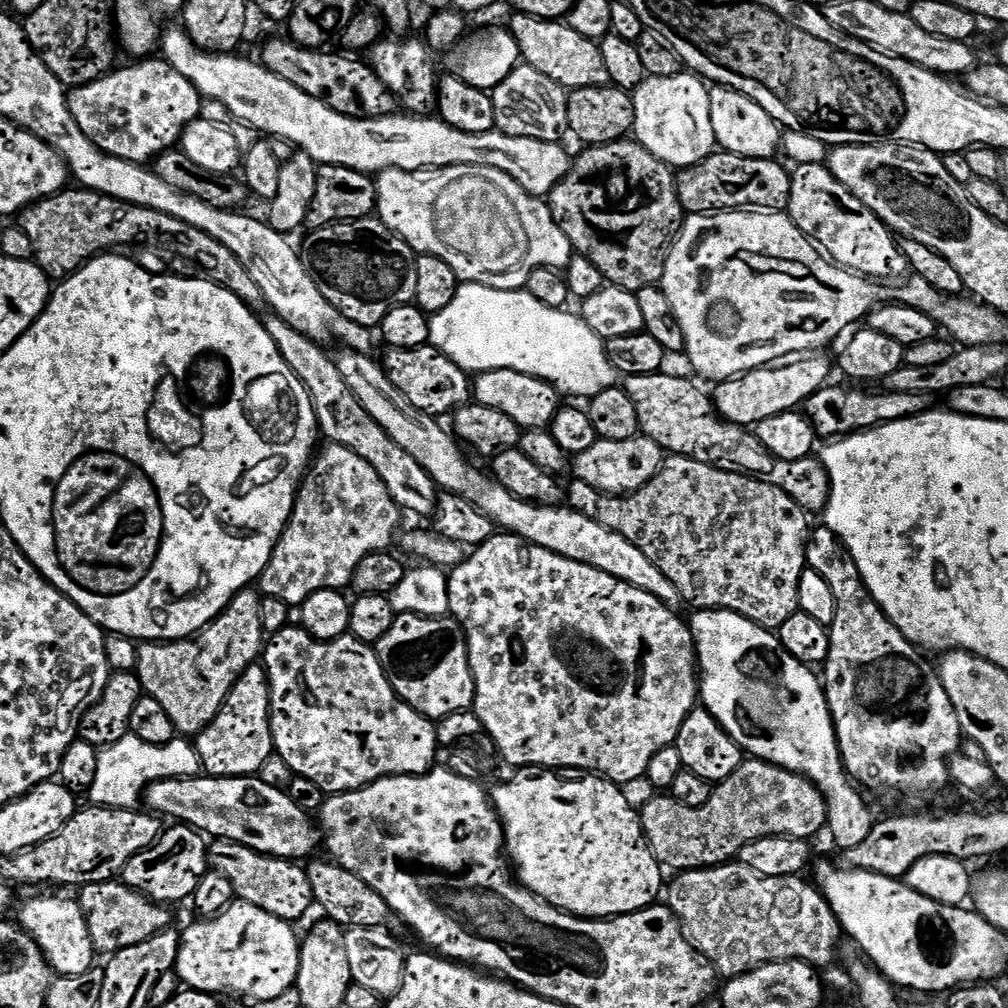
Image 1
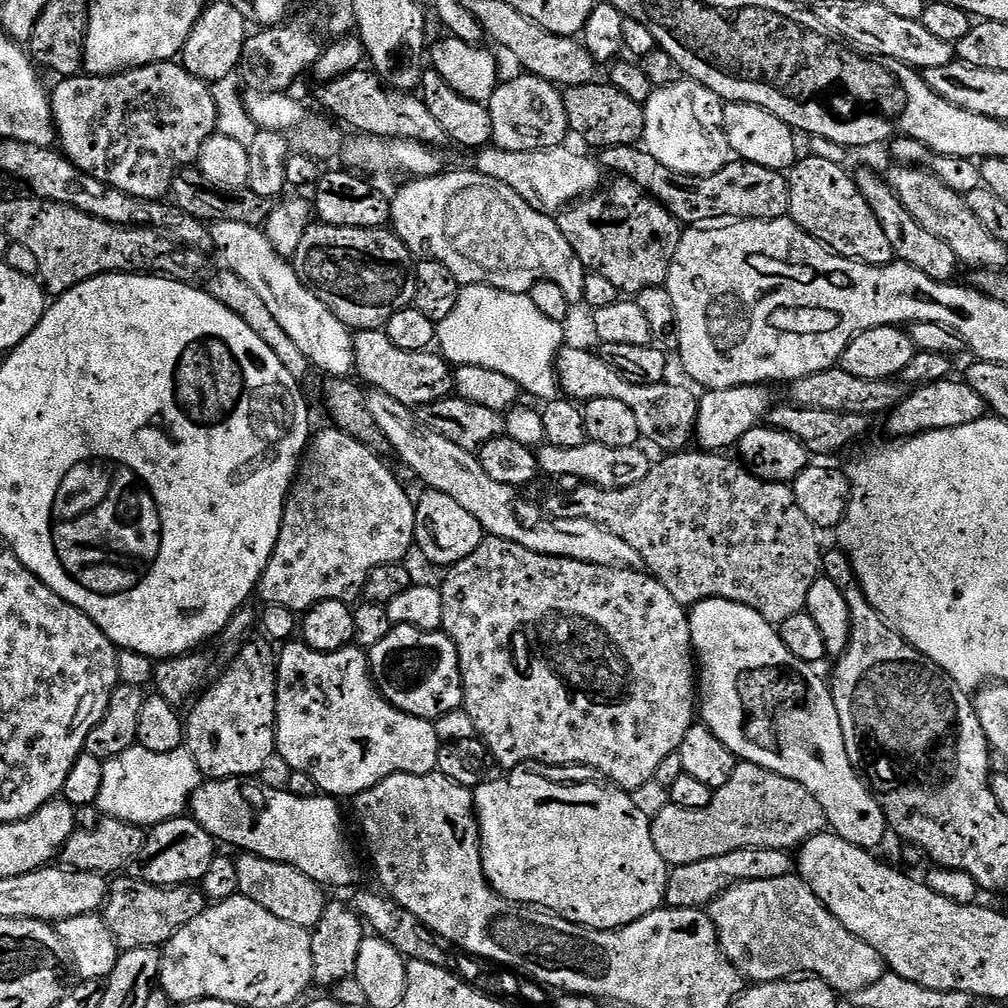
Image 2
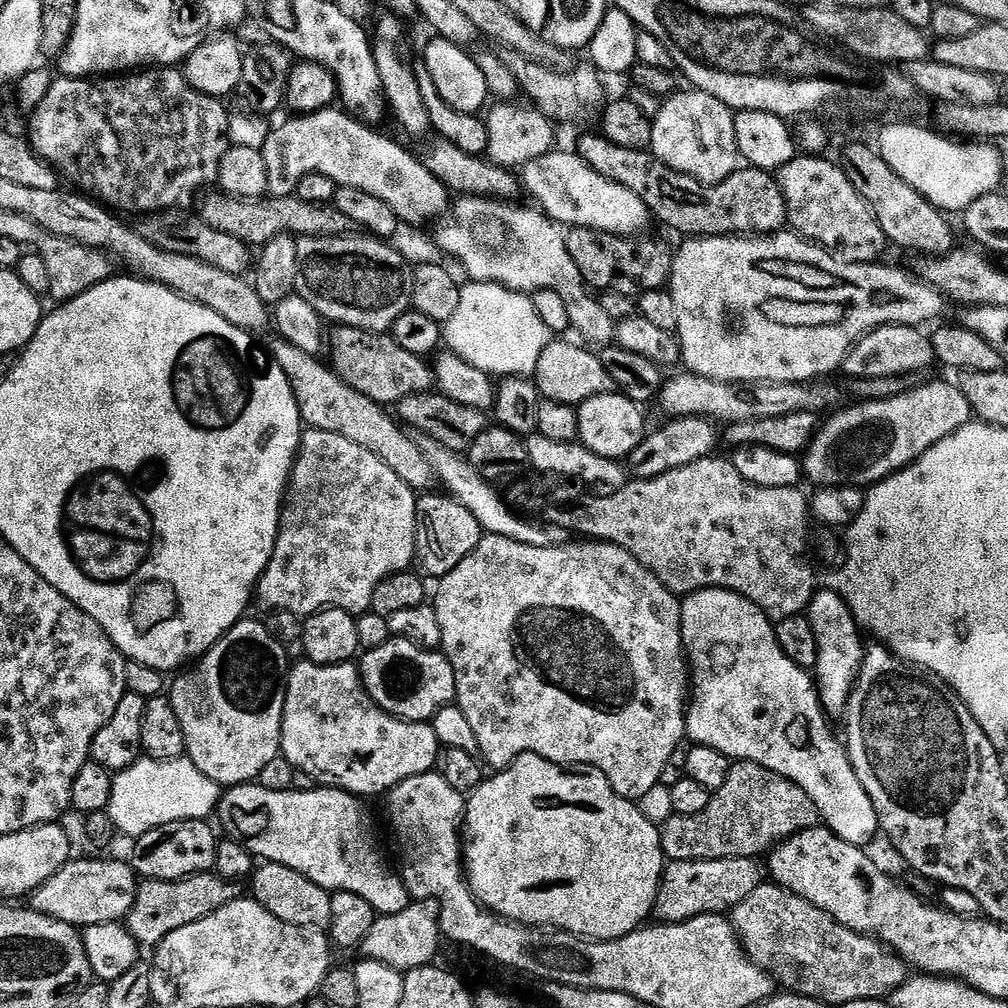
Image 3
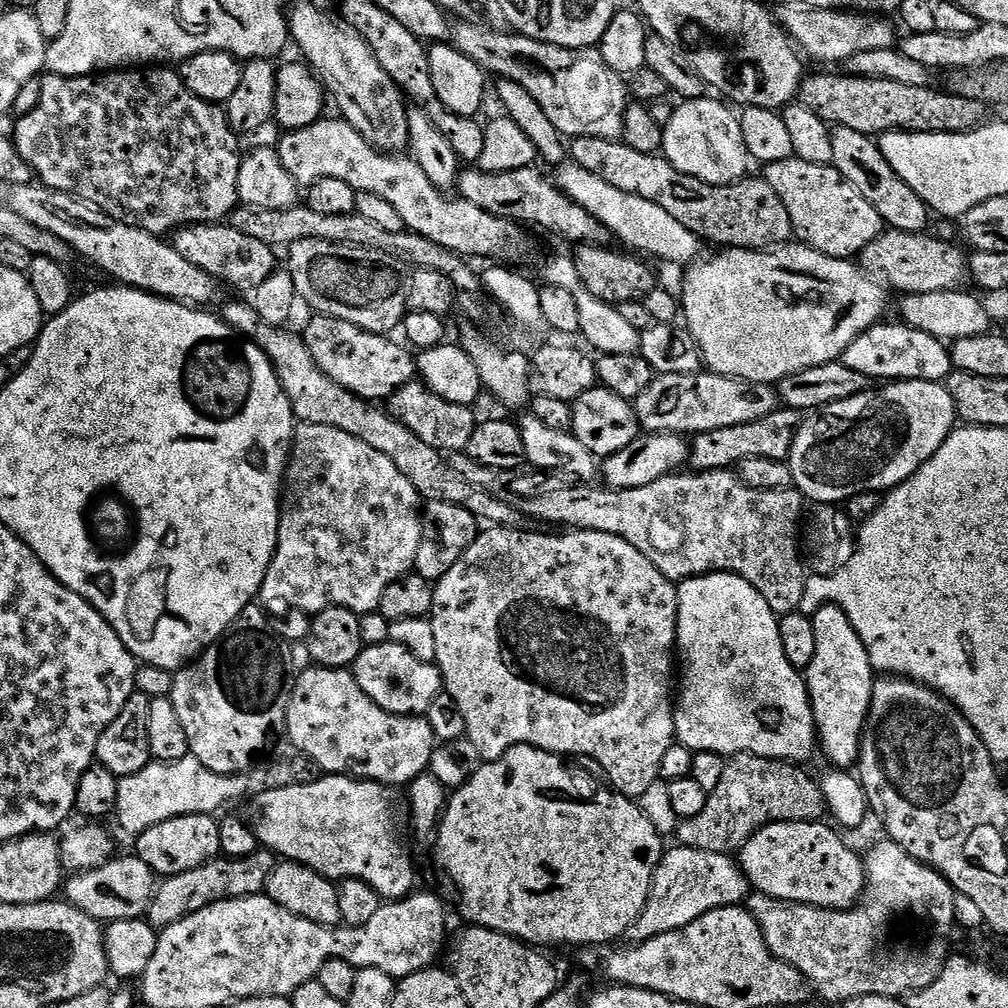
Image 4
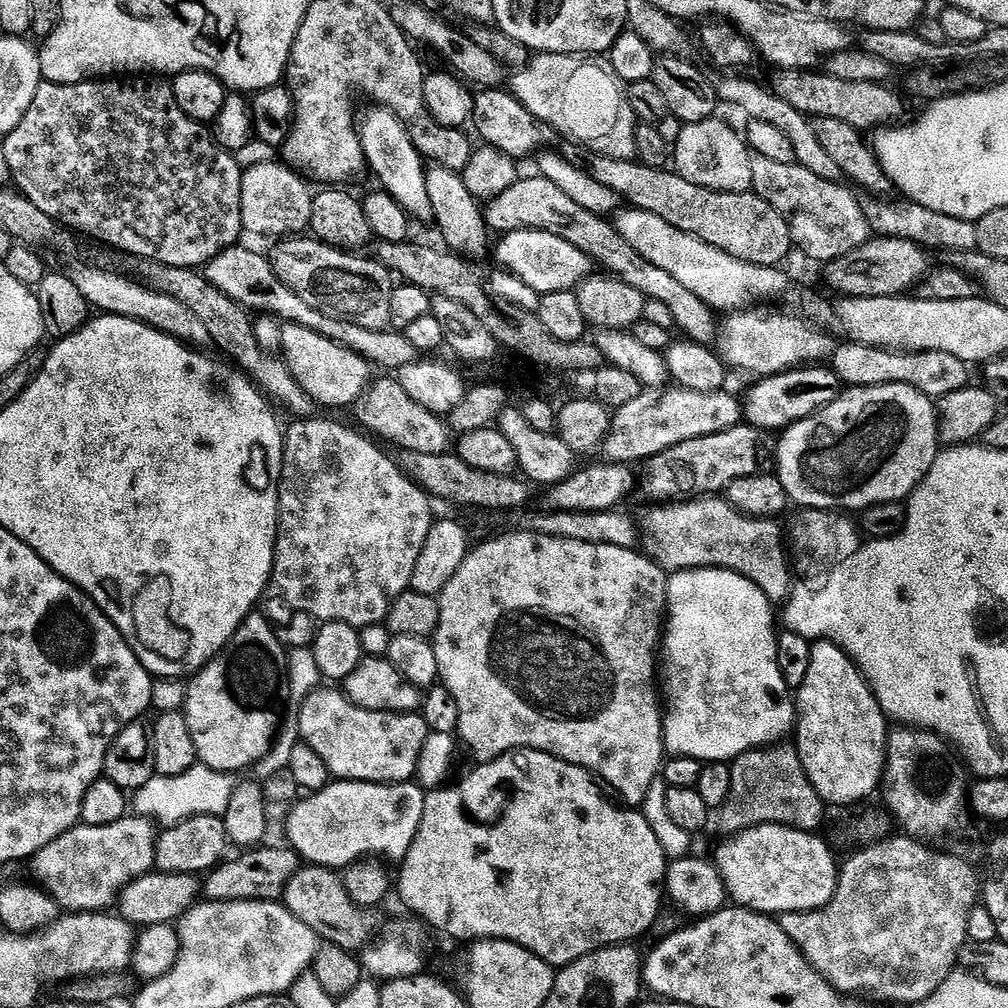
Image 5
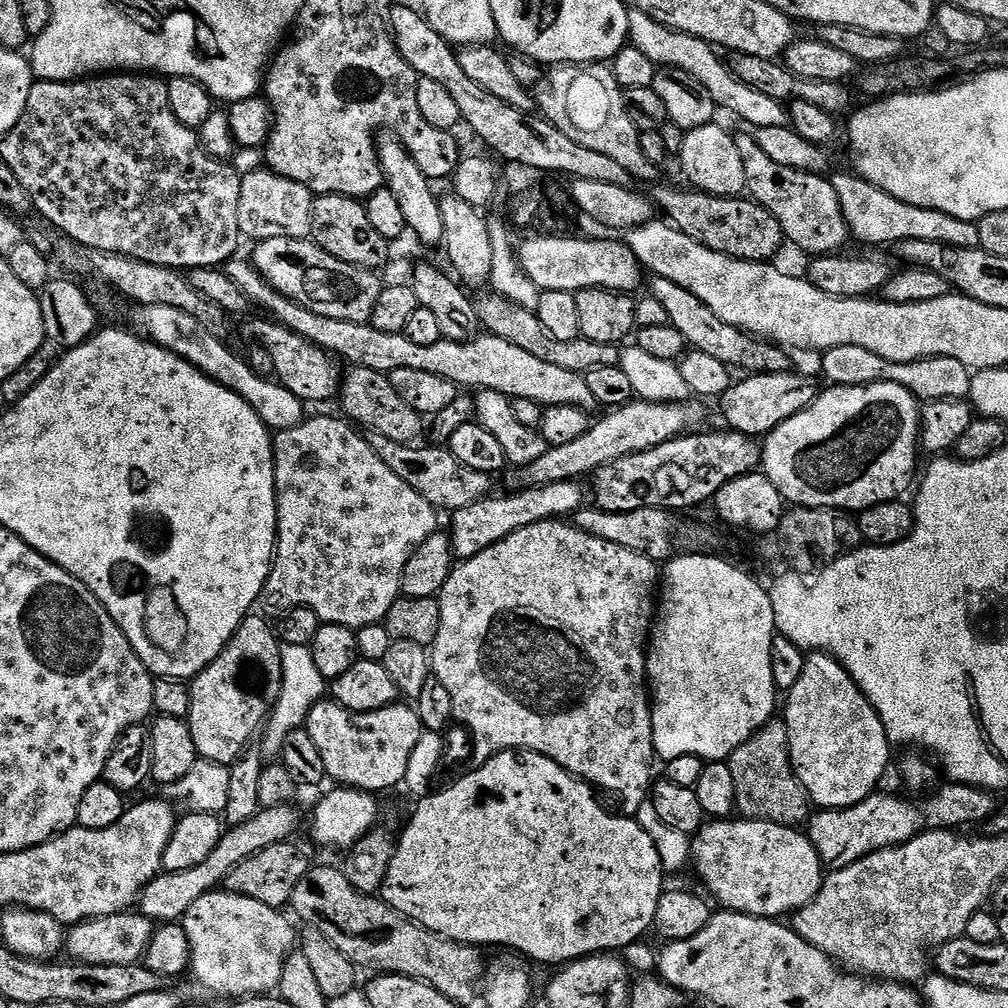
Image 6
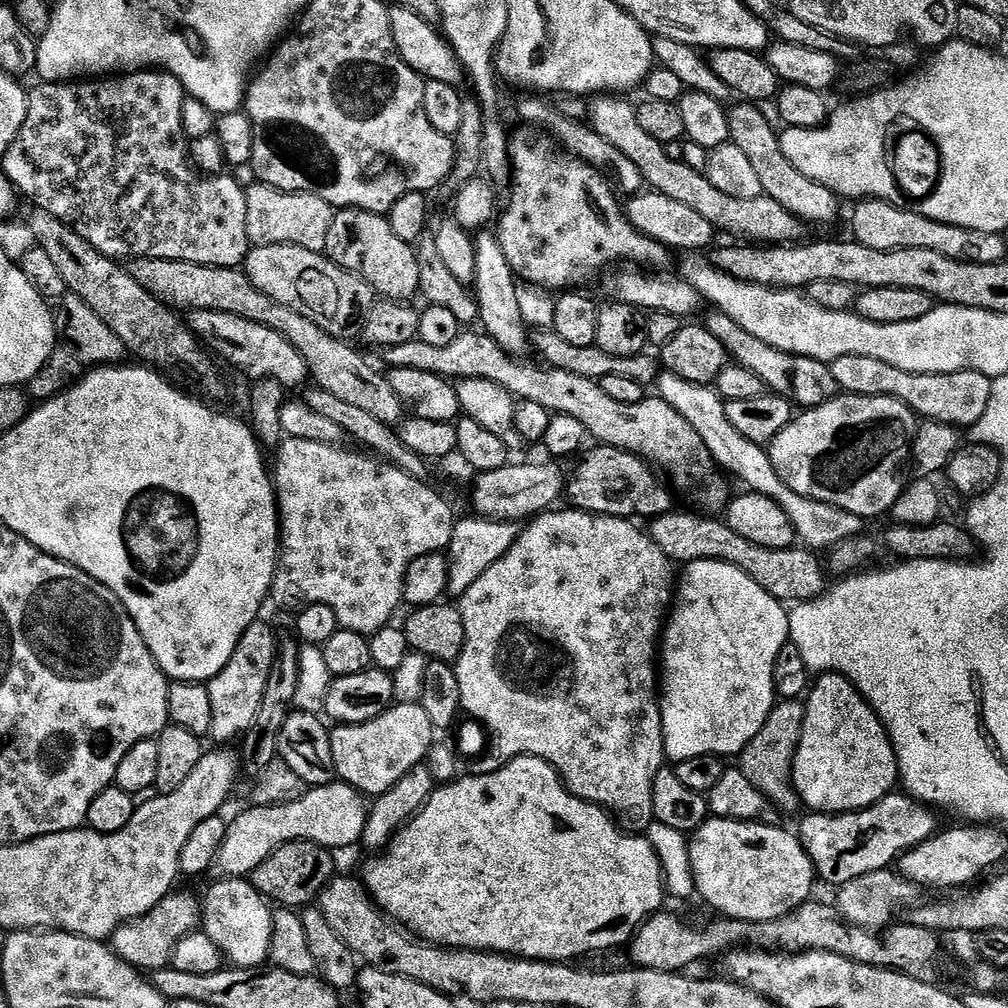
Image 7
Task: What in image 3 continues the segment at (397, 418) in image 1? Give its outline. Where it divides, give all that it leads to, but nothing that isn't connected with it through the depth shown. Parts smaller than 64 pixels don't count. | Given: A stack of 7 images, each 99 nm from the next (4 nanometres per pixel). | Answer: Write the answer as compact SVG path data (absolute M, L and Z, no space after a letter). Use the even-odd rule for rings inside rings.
M425 439L422 444L424 455L428 457L436 472L439 483L445 484L447 491L455 496L474 518L478 518L480 527L490 536L501 536L502 538L514 538L516 542L526 542L526 546L558 546L569 543L570 533L568 529L545 522L545 524L535 524L532 520L523 520L514 509L508 508L508 504L491 488L489 481L479 468L472 465L472 461L465 458L459 452L452 452L448 448L443 448L438 441Z

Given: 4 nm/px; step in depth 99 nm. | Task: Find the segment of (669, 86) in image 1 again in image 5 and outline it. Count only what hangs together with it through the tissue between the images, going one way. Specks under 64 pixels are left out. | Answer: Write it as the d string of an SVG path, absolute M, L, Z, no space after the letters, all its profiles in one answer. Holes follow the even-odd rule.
M716 119L696 121L680 128L680 137L676 140L675 171L686 178L686 182L694 182L694 186L706 186L719 192L749 191L752 187L753 153L741 133L739 136L730 125Z

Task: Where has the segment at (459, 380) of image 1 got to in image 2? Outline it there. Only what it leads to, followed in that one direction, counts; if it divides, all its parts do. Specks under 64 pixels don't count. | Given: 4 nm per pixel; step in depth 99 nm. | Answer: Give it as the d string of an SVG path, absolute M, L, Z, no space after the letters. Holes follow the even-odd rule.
M361 328L353 335L354 372L365 380L368 388L382 390L390 398L398 398L407 408L417 409L422 404L444 400L454 392L454 368L439 351L411 352L401 350L390 342L387 331Z

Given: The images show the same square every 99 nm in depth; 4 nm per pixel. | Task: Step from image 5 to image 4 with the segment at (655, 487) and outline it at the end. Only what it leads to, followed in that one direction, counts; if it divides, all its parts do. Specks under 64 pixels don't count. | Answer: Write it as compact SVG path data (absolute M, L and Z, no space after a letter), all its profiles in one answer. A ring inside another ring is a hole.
M781 407L761 420L693 435L690 440L691 467L697 472L719 472L738 466L741 461L750 458L787 461L801 419L801 413L797 409Z

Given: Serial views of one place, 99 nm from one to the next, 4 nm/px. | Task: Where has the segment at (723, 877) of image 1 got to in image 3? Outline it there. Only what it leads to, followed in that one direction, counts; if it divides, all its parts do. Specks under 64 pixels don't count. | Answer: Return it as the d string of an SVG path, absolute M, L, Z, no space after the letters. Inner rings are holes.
M765 882L762 886L758 886L758 890L754 890L754 894L750 894L750 898L742 898L742 902L738 902L738 906L732 909L730 919L732 921L732 929L736 932L736 936L740 940L740 945L744 947L744 953L746 953L763 972L770 973L779 983L781 980L781 982L788 987L785 989L791 990L793 993L801 996L809 996L815 1000L823 1000L825 1005L828 1006L832 1006L832 1004L843 1006L846 1003L854 1002L856 999L879 1000L887 997L893 989L897 988L899 984L904 983L910 976L909 965L905 964L887 944L881 944L875 936L863 936L860 932L855 932L846 926L842 926L830 914L818 910L818 906L806 902L801 896L789 894L785 888L781 888L780 885L775 882Z

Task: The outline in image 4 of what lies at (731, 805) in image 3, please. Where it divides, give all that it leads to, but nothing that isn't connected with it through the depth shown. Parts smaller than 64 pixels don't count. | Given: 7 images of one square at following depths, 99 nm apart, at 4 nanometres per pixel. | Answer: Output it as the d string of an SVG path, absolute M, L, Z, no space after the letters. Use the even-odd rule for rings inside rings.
M737 752L724 765L722 782L708 794L706 810L689 820L679 821L675 839L685 848L739 853L744 843L767 824L789 824L821 819L826 805L821 787L803 772L801 765L786 760L771 760L749 752Z

